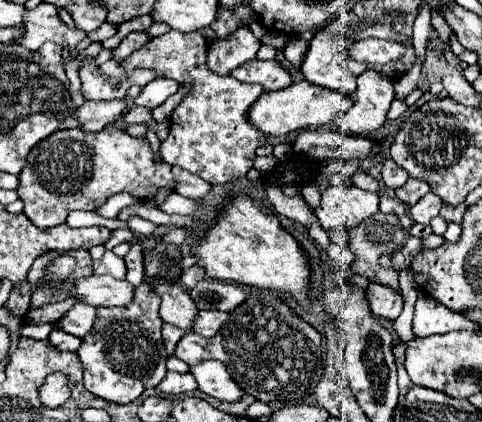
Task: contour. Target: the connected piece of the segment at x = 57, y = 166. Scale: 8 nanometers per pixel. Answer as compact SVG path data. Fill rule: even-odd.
M107 125L107 129L101 129L97 133L85 133L81 129L65 129L49 135L45 141L39 141L37 147L29 151L27 165L19 173L19 187L17 195L25 203L23 213L31 219L33 225L47 229L65 223L67 215L75 209L79 211L95 211L99 205L103 205L111 195L117 195L121 191L127 191L137 199L153 199L153 195L161 187L173 187L173 175L171 165L161 163L157 165L153 159L153 151L149 147L147 139L135 139L127 135L125 131L117 129L115 125Z

